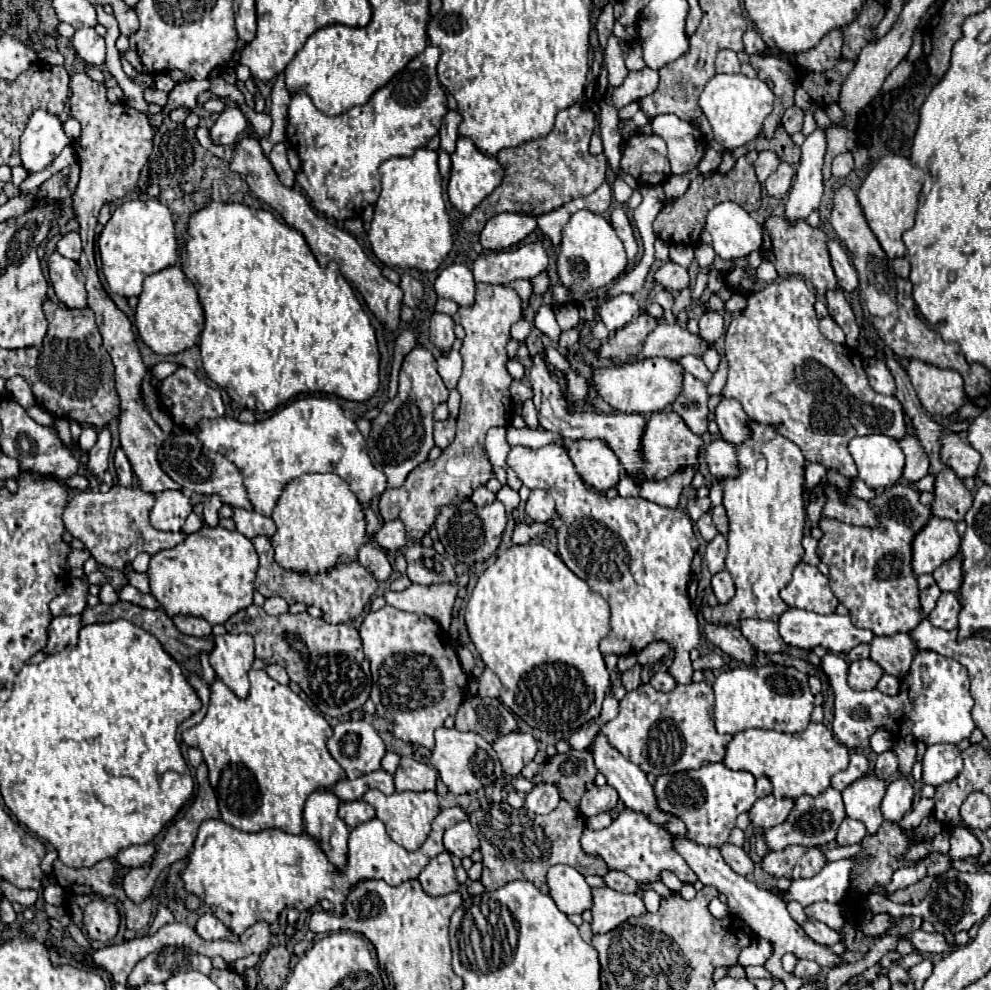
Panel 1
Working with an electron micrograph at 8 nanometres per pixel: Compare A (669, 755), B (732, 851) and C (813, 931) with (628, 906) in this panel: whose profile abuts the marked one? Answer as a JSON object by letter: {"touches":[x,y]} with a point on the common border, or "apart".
{"A":"apart","B":"apart","C":"apart"}

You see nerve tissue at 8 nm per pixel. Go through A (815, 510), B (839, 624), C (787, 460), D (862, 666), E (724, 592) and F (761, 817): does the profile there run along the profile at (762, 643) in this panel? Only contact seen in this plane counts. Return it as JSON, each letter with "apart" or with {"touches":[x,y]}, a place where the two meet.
{"A":"apart","B":{"touches":[782,637]},"C":{"touches":[757,619]},"D":"apart","E":"apart","F":"apart"}

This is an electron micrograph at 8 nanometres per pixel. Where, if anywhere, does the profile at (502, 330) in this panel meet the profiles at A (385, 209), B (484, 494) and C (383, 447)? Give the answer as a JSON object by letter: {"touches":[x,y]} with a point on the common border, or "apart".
{"A":"apart","B":{"touches":[475,489]},"C":{"touches":[408,475]}}

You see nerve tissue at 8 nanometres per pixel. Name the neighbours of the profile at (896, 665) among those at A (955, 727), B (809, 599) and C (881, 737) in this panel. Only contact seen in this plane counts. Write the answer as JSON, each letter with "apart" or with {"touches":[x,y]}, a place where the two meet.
{"A":{"touches":[910,665]},"B":"apart","C":"apart"}

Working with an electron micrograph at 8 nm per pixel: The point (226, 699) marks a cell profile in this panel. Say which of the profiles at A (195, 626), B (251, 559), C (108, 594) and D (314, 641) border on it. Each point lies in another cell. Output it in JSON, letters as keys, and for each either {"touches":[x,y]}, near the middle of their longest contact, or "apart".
{"A":"apart","B":"apart","C":"apart","D":{"touches":[320,712]}}

